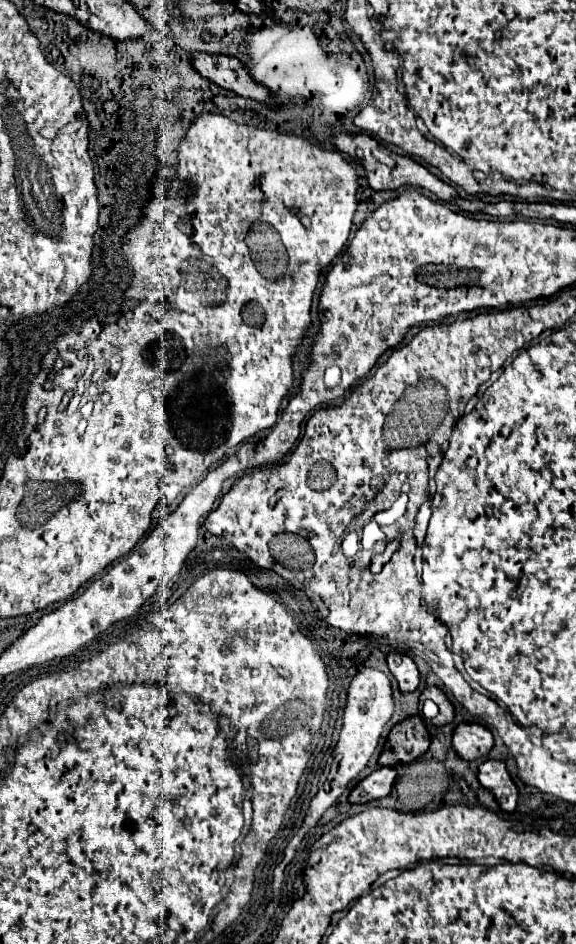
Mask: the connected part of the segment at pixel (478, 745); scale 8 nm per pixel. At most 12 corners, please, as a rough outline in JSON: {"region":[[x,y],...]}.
{"region":[[461,723],[453,749],[463,761],[487,757],[491,731],[481,723]]}

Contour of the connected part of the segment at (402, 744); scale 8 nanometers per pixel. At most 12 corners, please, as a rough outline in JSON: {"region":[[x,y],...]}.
{"region":[[423,719],[391,729],[379,765],[411,763],[429,749]]}

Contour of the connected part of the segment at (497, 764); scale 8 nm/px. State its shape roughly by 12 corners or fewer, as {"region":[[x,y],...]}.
{"region":[[483,761],[479,783],[501,811],[517,807],[517,787],[503,761]]}

